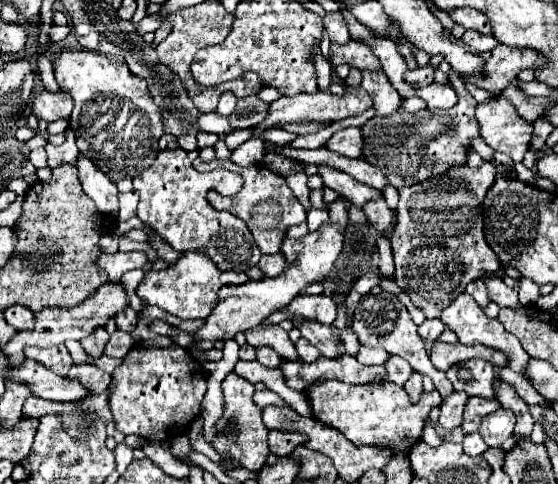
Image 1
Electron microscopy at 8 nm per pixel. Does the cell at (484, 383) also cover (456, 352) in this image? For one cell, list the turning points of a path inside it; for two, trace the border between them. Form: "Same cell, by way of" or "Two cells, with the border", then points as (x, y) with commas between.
Two cells, with the border (446, 373), (450, 366), (471, 360), (472, 358), (487, 360), (498, 368)

